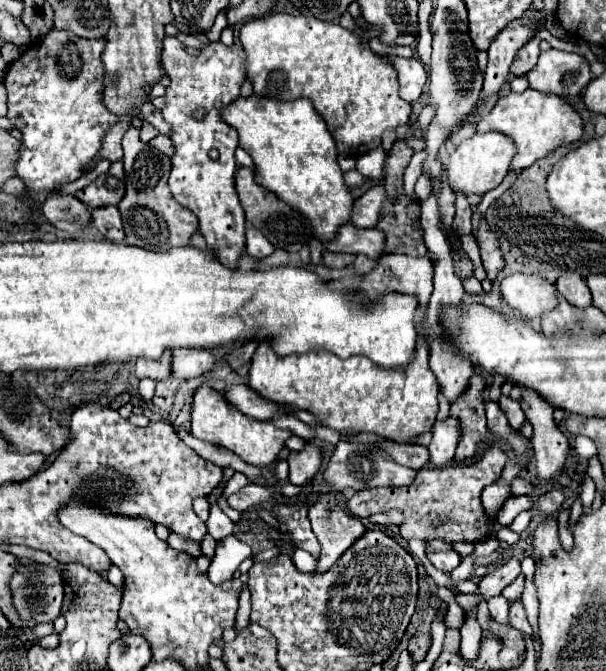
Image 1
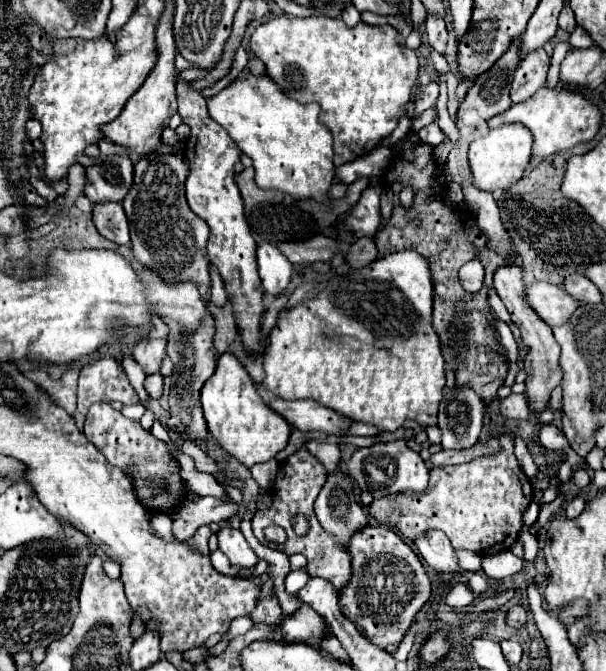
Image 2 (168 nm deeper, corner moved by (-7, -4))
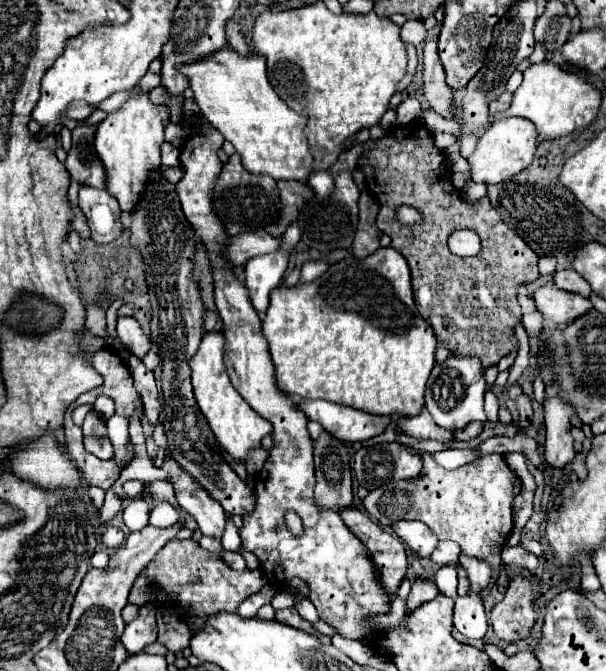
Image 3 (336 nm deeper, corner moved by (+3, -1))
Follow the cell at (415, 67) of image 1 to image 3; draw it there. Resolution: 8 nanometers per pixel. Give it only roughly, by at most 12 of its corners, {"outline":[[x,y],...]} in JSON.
{"outline":[[410,96],[396,108],[396,124],[420,118],[420,100]]}

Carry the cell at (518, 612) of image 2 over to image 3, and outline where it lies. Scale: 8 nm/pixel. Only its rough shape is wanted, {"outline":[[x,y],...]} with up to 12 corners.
{"outline":[[510,578],[490,616],[494,634],[518,642],[532,634],[538,606],[530,580]]}

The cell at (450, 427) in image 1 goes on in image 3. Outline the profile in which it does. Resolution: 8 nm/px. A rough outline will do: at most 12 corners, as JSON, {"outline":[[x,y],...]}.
{"outline":[[478,358],[434,364],[426,408],[434,422],[462,430],[486,422]]}

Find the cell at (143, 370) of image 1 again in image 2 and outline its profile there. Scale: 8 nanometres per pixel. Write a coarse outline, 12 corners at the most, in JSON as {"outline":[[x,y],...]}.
{"outline":[[142,339],[134,359],[146,375],[158,373],[166,339]]}

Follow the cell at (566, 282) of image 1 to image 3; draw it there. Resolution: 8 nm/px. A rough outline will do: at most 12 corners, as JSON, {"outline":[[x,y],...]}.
{"outline":[[574,270],[554,274],[560,290],[590,296],[590,284]]}

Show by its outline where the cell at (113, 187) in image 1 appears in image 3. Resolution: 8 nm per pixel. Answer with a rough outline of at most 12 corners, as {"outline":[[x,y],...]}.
{"outline":[[98,124],[72,130],[66,170],[78,184],[104,188],[106,174],[94,150]]}

